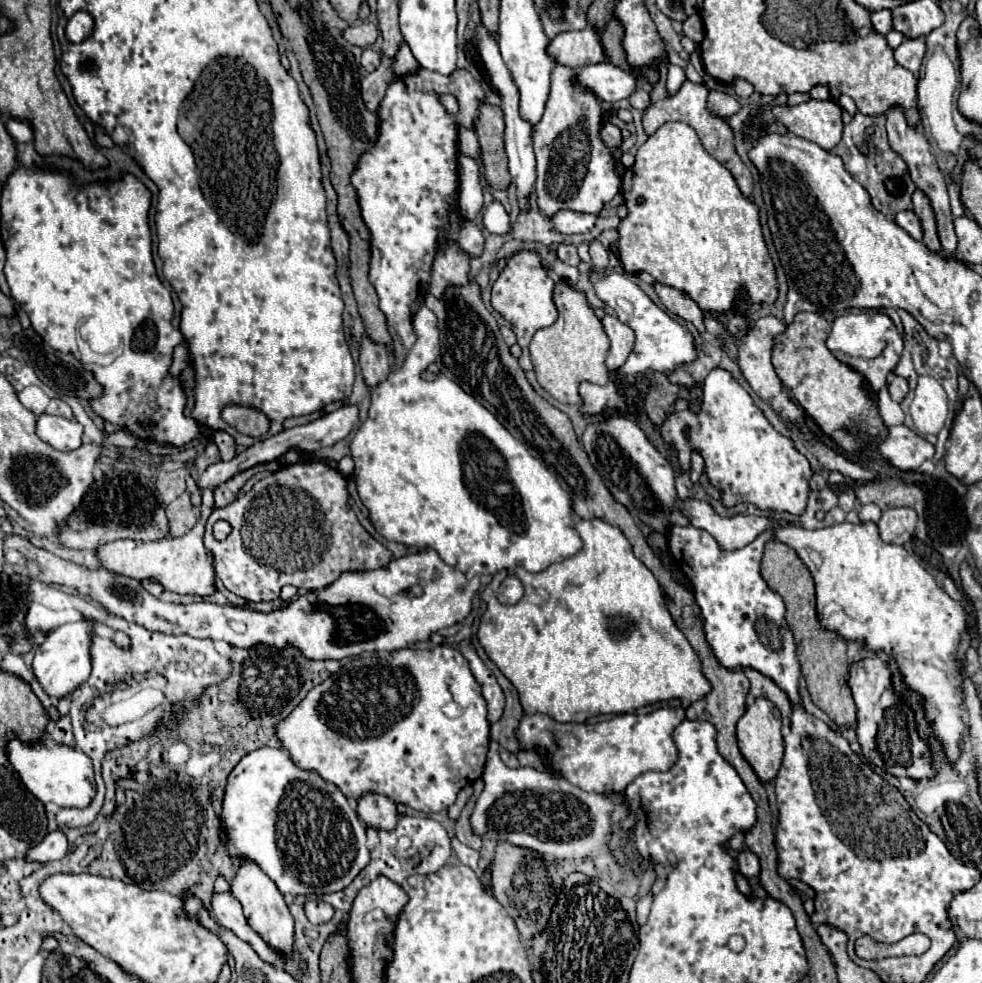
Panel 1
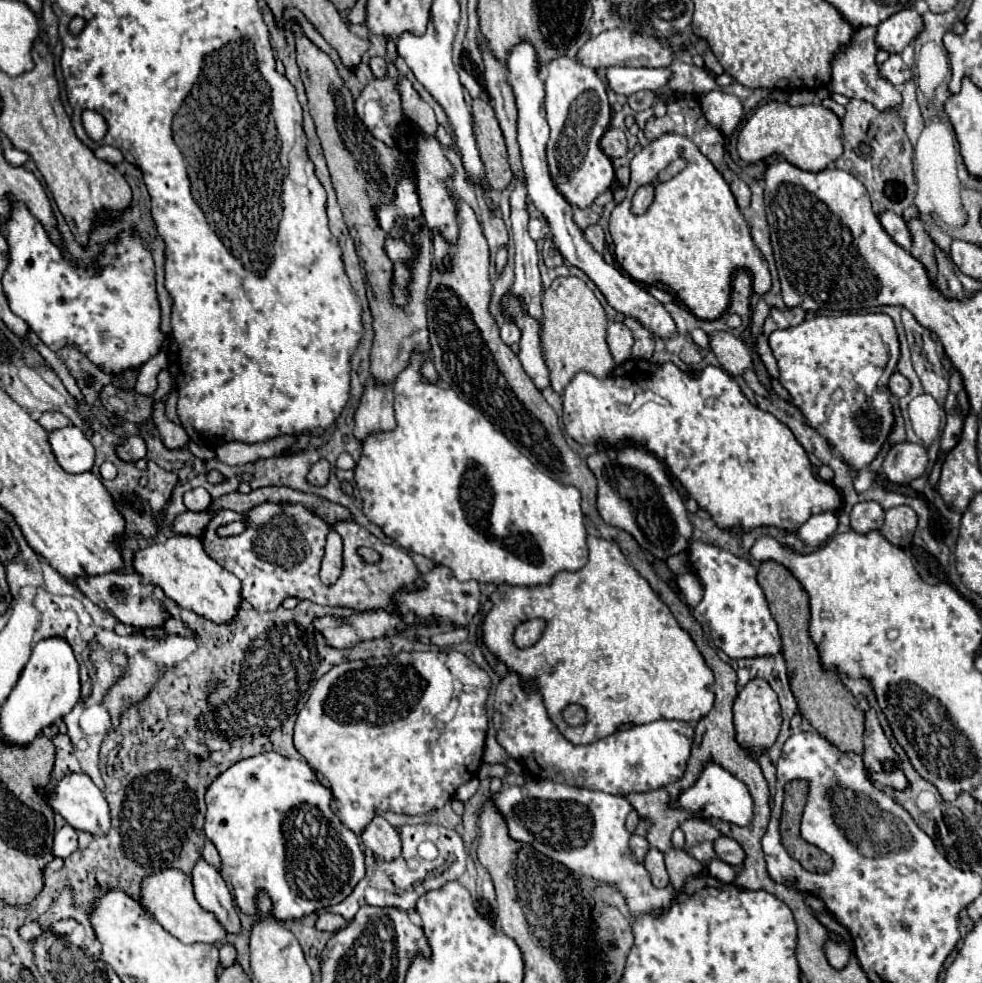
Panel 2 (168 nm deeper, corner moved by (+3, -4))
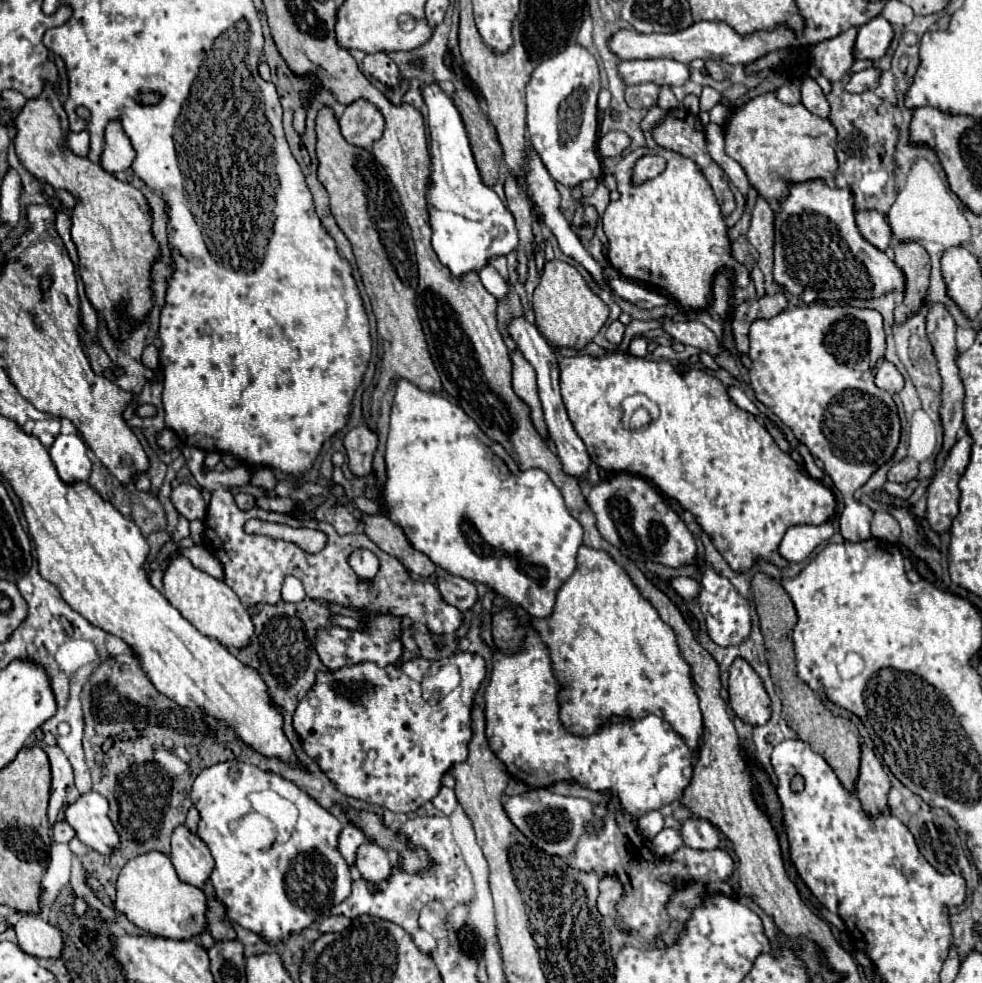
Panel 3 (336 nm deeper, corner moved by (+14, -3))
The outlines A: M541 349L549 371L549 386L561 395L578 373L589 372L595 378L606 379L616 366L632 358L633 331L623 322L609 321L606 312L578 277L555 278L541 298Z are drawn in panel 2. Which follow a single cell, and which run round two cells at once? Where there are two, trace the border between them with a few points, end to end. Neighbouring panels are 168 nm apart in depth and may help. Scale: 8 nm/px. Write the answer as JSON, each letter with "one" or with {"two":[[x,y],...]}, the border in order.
{"A":{"two":[[609,321],[606,324],[606,343],[616,365]]}}

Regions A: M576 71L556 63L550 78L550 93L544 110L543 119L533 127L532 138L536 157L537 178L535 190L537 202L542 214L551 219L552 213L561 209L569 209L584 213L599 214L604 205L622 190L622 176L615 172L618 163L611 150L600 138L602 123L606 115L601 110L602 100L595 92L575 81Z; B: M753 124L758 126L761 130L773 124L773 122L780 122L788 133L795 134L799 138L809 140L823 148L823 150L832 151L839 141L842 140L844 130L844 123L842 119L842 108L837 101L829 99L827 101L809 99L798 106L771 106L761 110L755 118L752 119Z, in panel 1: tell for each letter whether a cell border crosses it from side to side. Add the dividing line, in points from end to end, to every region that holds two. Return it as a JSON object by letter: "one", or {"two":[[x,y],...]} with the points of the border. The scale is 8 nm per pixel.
{"A":"one","B":"one"}

